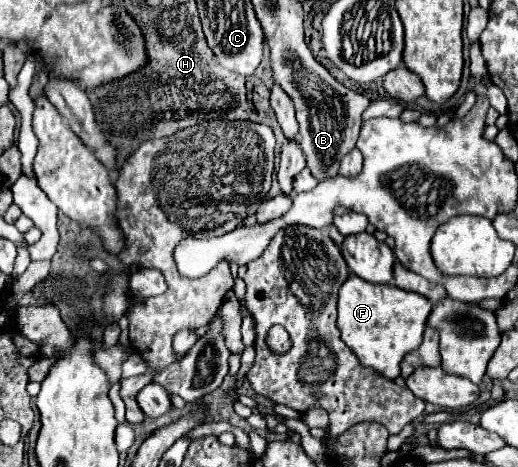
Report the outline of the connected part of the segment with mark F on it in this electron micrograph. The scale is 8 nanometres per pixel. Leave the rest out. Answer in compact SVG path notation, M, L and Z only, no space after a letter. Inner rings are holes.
M350 274L338 292L336 324L344 344L352 348L362 366L394 380L400 374L402 358L420 346L430 310L432 302L416 292L396 288L392 284L370 284L360 280L356 274Z

